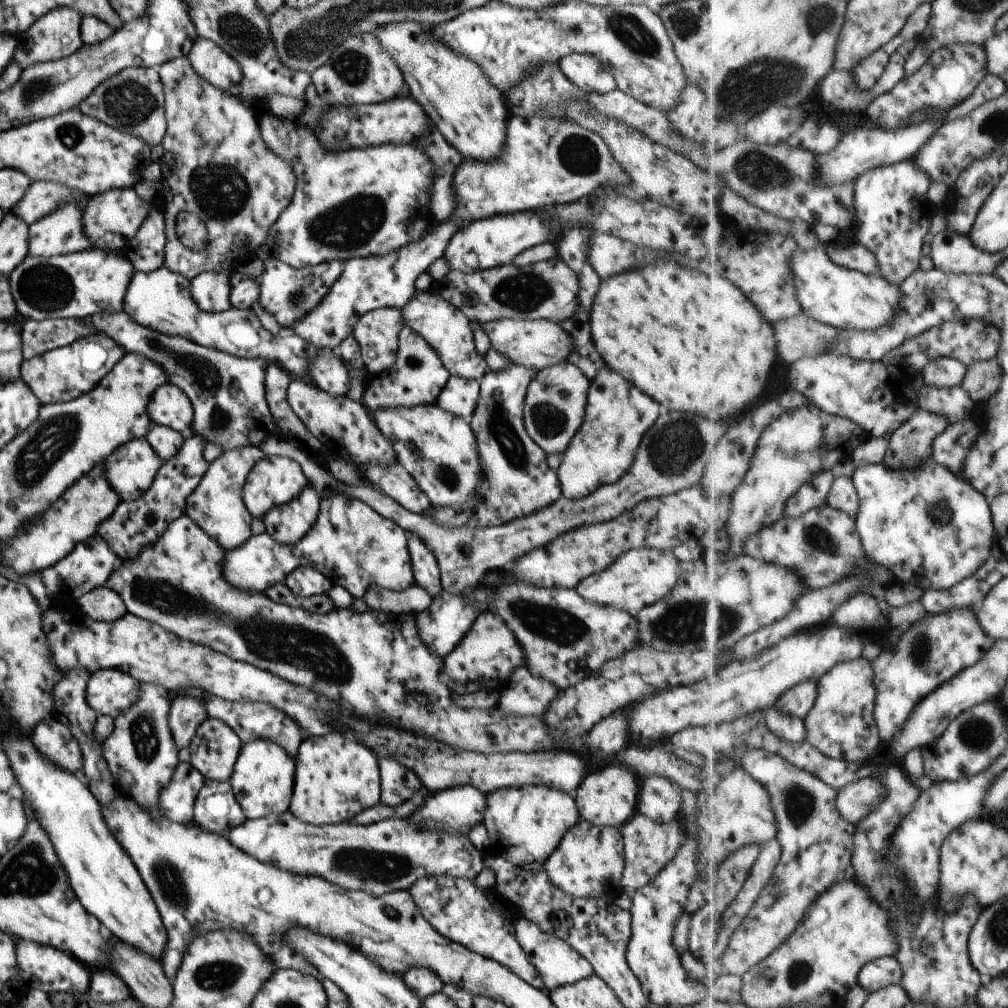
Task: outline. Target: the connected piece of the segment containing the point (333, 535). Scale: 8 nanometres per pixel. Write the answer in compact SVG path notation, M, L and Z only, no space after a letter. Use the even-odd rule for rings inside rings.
M332 492L320 501L320 514L314 526L294 546L278 544L266 533L252 535L242 546L226 550L222 560L224 580L248 592L265 592L274 584L284 583L285 578L300 567L315 568L345 588L353 598L364 598L372 584L396 592L416 584L408 552L408 533L380 516L369 504L340 492Z

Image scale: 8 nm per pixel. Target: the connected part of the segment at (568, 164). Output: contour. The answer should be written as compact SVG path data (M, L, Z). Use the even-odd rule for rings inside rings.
M537 113L530 118L510 115L507 146L501 156L490 162L464 156L454 170L452 182L456 210L448 220L462 220L462 224L468 224L500 214L584 200L602 186L620 186L632 180L614 160L599 134L572 120Z

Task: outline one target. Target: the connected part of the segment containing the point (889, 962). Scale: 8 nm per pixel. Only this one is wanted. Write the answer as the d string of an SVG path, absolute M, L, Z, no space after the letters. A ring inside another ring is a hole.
M885 957L866 964L859 975L861 985L870 995L891 985L901 985L905 976L897 957Z

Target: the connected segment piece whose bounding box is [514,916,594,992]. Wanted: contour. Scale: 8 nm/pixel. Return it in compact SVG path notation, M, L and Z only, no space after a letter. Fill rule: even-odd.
M523 916L515 918L514 930L520 948L524 950L528 960L534 964L541 980L544 980L547 992L554 988L574 984L579 980L586 980L594 975L594 969L588 960L580 956L564 939L557 935L544 932L539 926Z

